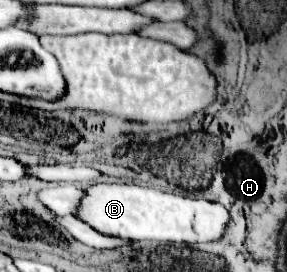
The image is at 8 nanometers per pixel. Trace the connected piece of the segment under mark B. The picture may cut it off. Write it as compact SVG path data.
M131 183L89 185L85 189L81 205L75 211L75 217L109 237L121 237L127 241L151 239L162 245L175 246L199 241L217 241L225 233L229 223L229 213L219 203L211 203L205 199L189 199Z

